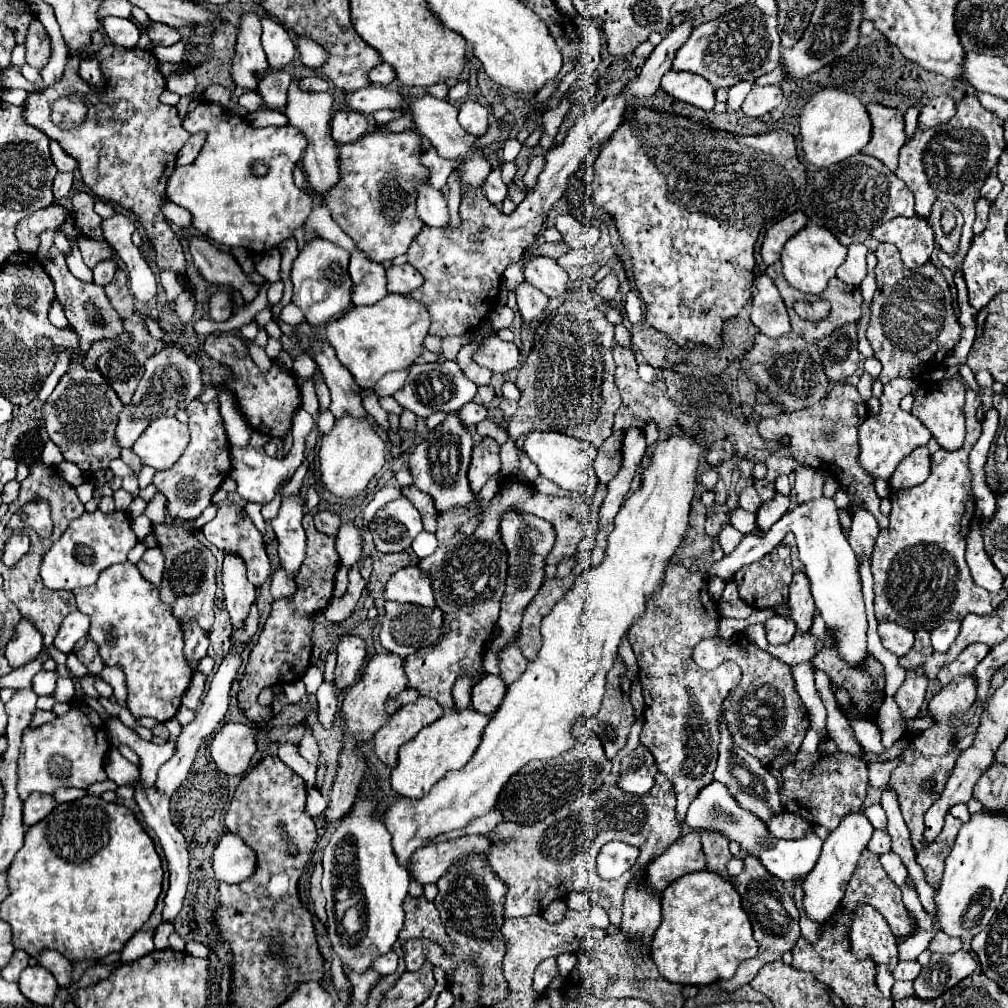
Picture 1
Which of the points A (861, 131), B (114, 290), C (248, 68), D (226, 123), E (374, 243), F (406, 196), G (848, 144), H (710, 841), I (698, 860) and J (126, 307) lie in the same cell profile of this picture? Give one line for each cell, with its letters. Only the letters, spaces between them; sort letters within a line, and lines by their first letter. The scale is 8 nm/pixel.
A G
B J
C
D
E F
H
I

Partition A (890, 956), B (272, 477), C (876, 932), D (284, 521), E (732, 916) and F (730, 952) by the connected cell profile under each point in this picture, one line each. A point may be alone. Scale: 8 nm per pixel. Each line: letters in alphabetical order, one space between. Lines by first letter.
A C
B
D
E F

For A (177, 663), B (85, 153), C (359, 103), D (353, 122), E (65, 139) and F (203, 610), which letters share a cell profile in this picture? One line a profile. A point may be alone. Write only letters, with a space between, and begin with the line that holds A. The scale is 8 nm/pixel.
A
B E
C
D
F

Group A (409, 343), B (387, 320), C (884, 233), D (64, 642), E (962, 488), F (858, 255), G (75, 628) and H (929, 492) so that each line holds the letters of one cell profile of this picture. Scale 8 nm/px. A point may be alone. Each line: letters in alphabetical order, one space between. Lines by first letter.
A B
C
D G
E H
F

